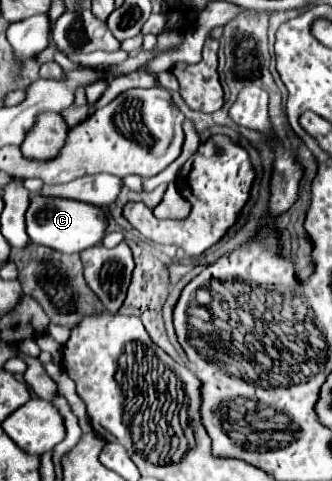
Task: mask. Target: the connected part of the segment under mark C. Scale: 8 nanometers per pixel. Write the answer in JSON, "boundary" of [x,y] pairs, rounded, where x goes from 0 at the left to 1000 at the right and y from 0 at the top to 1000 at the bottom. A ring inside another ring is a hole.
{"boundary":[[[133,405],[90,410],[90,430],[78,439],[78,480],[102,505],[157,514],[187,526],[241,526],[247,518],[301,505],[319,472],[319,439],[289,426],[241,422],[229,414],[133,414]]]}

